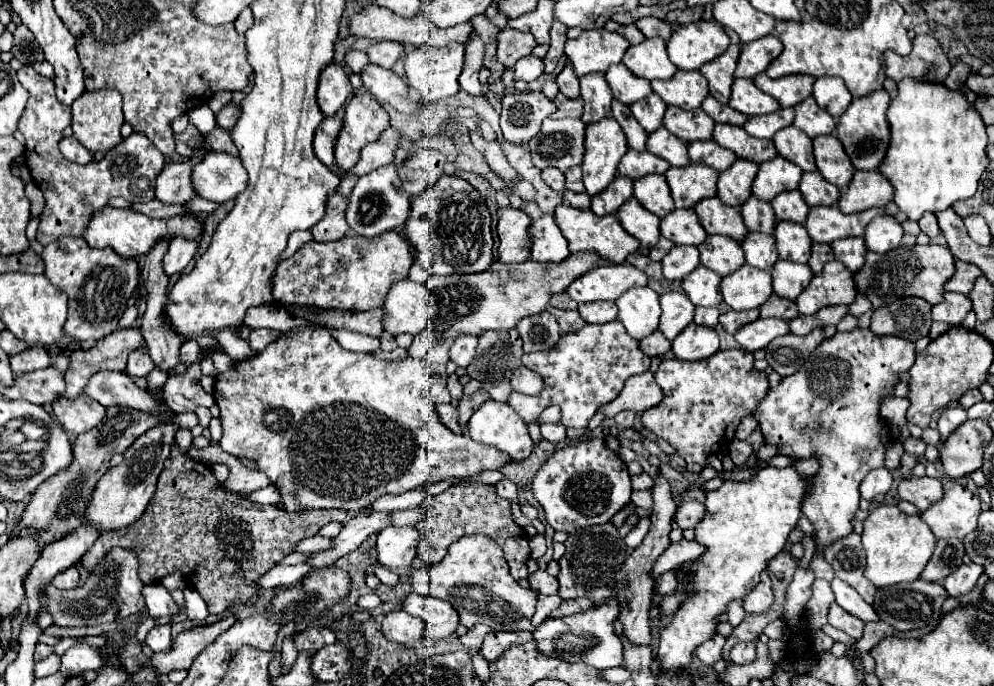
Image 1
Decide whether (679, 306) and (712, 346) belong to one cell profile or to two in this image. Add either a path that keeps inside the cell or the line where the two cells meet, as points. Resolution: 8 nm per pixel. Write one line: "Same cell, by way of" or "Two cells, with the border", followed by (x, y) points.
Two cells, with the border (672, 340), (689, 323), (694, 322)

